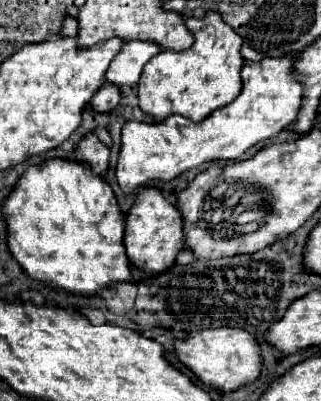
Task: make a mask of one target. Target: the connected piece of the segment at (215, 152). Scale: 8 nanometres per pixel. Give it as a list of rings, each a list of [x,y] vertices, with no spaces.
[[[285,54],[279,58],[263,58],[259,62],[245,62],[241,68],[241,94],[199,124],[189,124],[183,116],[169,116],[153,124],[135,120],[127,122],[123,126],[123,144],[117,162],[117,182],[121,190],[131,194],[137,186],[153,178],[173,180],[181,172],[197,168],[209,160],[237,160],[247,148],[293,126],[303,102],[303,84],[293,70],[297,58],[299,54]]]

